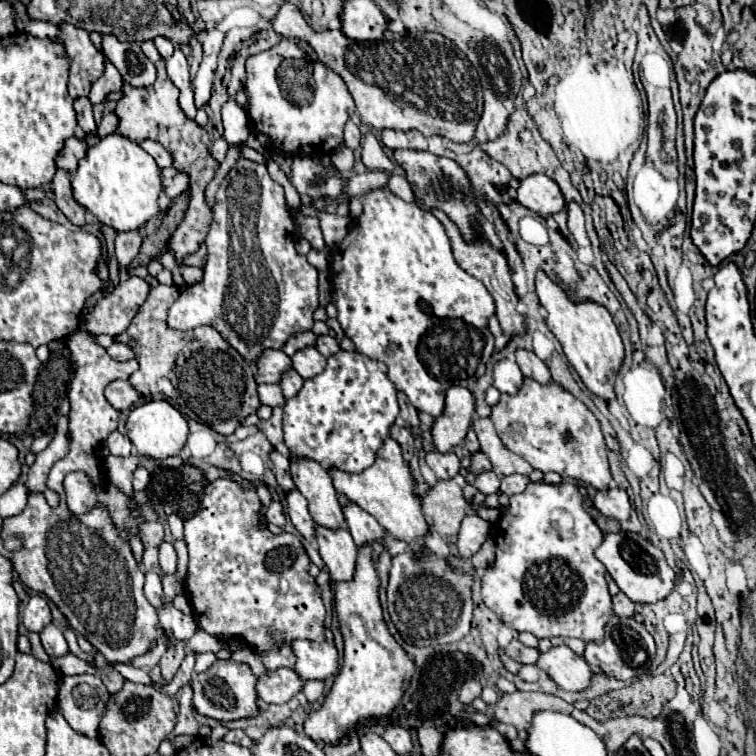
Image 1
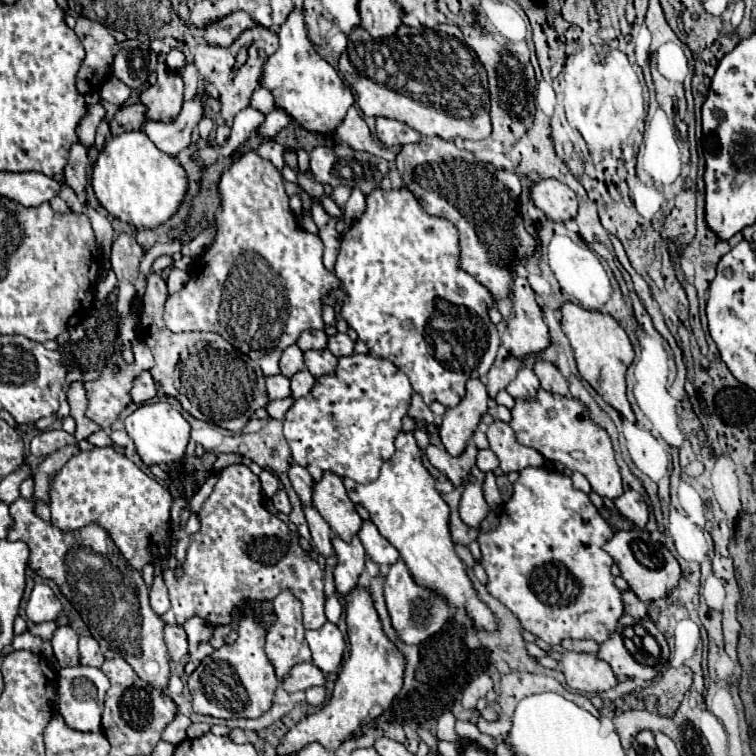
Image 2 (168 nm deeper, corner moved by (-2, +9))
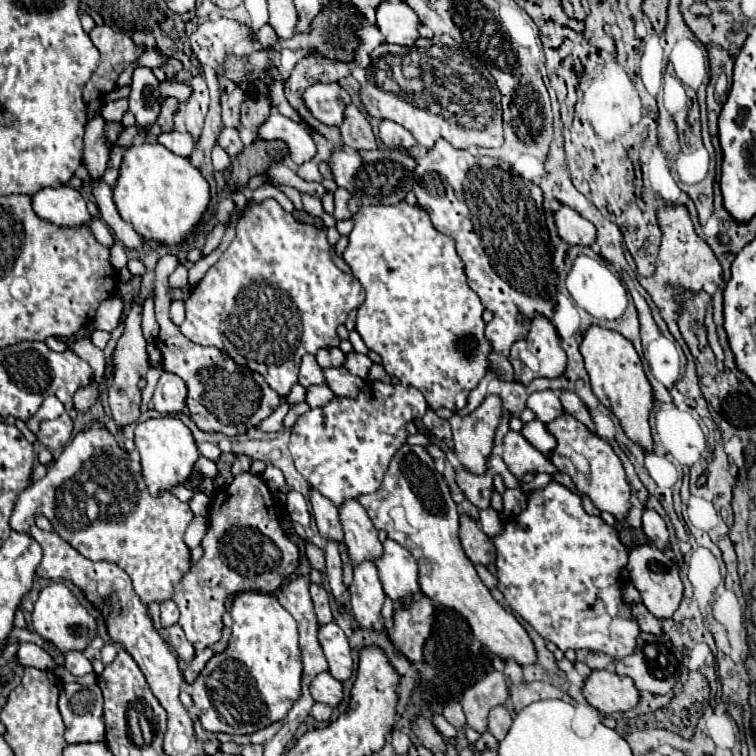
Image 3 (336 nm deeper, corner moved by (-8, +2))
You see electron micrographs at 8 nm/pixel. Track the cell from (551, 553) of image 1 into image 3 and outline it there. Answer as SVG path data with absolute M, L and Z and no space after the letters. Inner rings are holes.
M550 482L542 490L530 490L526 508L492 538L492 544L496 548L494 566L498 590L504 594L512 612L520 614L542 638L554 642L562 652L568 648L586 648L610 654L614 660L632 654L640 628L630 614L630 606L622 600L620 584L620 572L628 562L628 550L620 542L614 526L598 516L586 514L578 494L558 482Z

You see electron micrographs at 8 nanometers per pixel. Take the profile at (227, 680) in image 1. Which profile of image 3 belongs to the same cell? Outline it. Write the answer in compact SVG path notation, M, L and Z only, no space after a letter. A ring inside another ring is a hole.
M244 592L232 604L232 638L222 654L214 654L192 684L192 700L200 708L200 722L204 730L228 734L252 734L288 714L292 702L300 696L302 660L298 650L298 630L294 618L280 606L276 596L260 592Z

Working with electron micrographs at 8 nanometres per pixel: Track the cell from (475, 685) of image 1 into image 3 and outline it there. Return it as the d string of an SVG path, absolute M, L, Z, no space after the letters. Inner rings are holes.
M490 672L486 674L476 686L468 688L462 698L462 708L468 720L468 726L472 726L478 732L486 730L488 724L488 712L490 708L504 704L508 698L508 688L502 672Z

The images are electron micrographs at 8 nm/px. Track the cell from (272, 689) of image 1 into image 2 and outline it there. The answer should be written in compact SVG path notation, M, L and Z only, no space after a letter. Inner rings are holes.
M300 663L296 667L290 669L290 673L286 675L282 687L288 693L296 693L296 691L306 691L310 687L322 687L326 685L326 675L314 667L314 663Z

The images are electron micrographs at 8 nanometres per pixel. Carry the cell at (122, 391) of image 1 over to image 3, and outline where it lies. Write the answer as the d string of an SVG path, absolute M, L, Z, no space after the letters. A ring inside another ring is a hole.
M164 372L164 376L158 380L154 396L152 396L152 406L154 410L162 414L176 414L176 412L186 412L184 406L186 398L186 386L180 378L176 378L170 372Z

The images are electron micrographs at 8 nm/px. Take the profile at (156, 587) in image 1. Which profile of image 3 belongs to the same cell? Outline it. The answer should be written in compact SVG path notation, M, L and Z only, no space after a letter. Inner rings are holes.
M166 600L160 604L160 624L162 628L170 628L172 624L178 622L178 606L174 604L174 600Z

